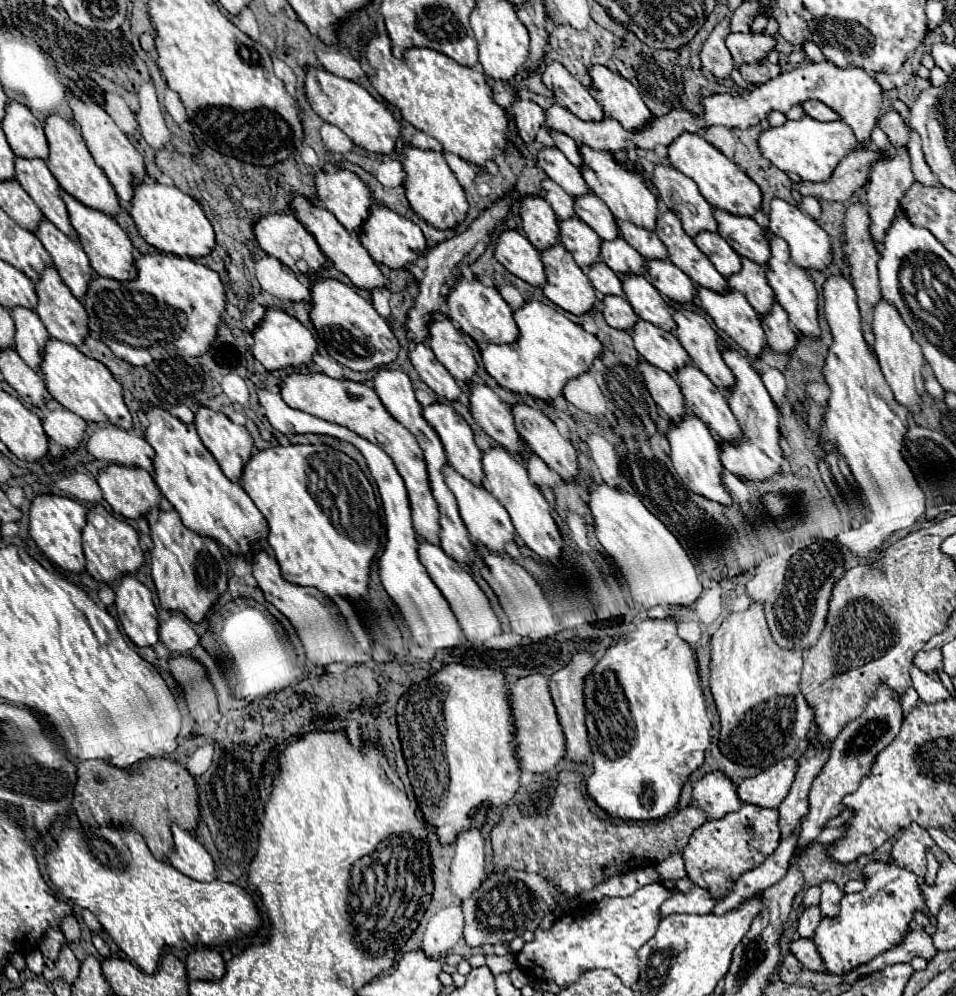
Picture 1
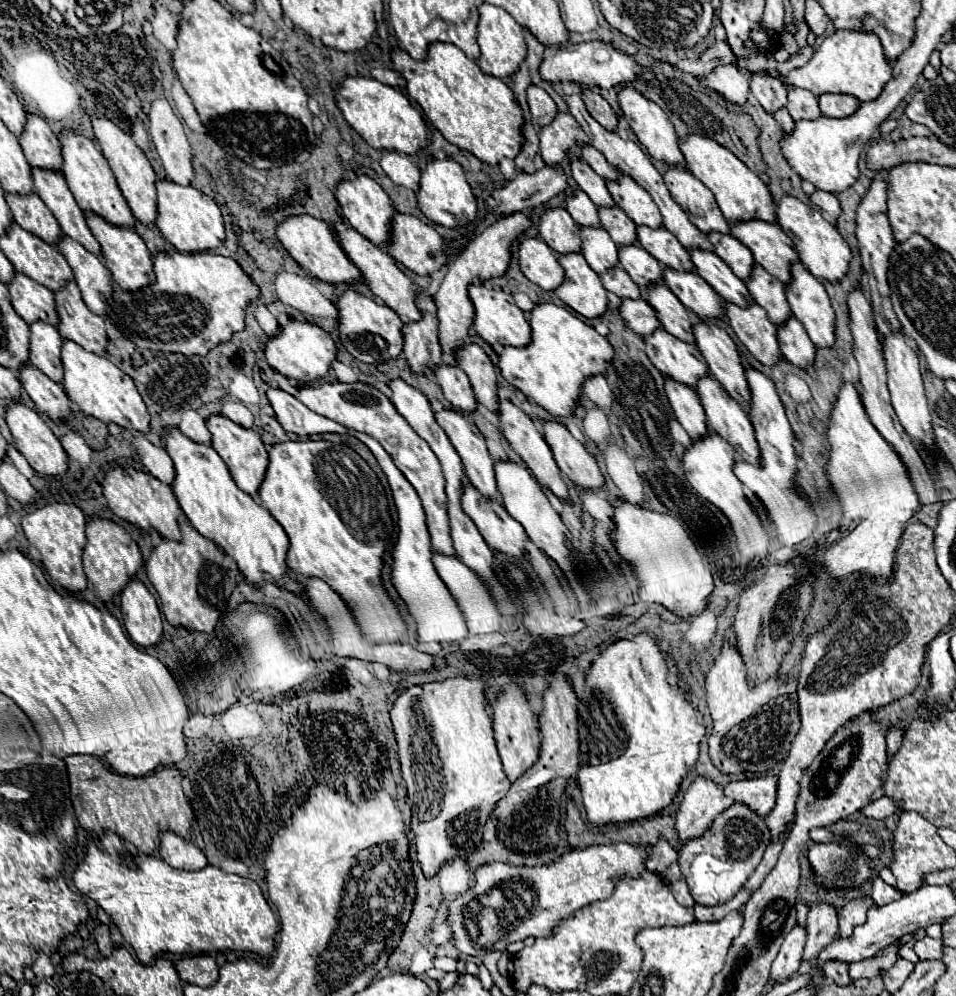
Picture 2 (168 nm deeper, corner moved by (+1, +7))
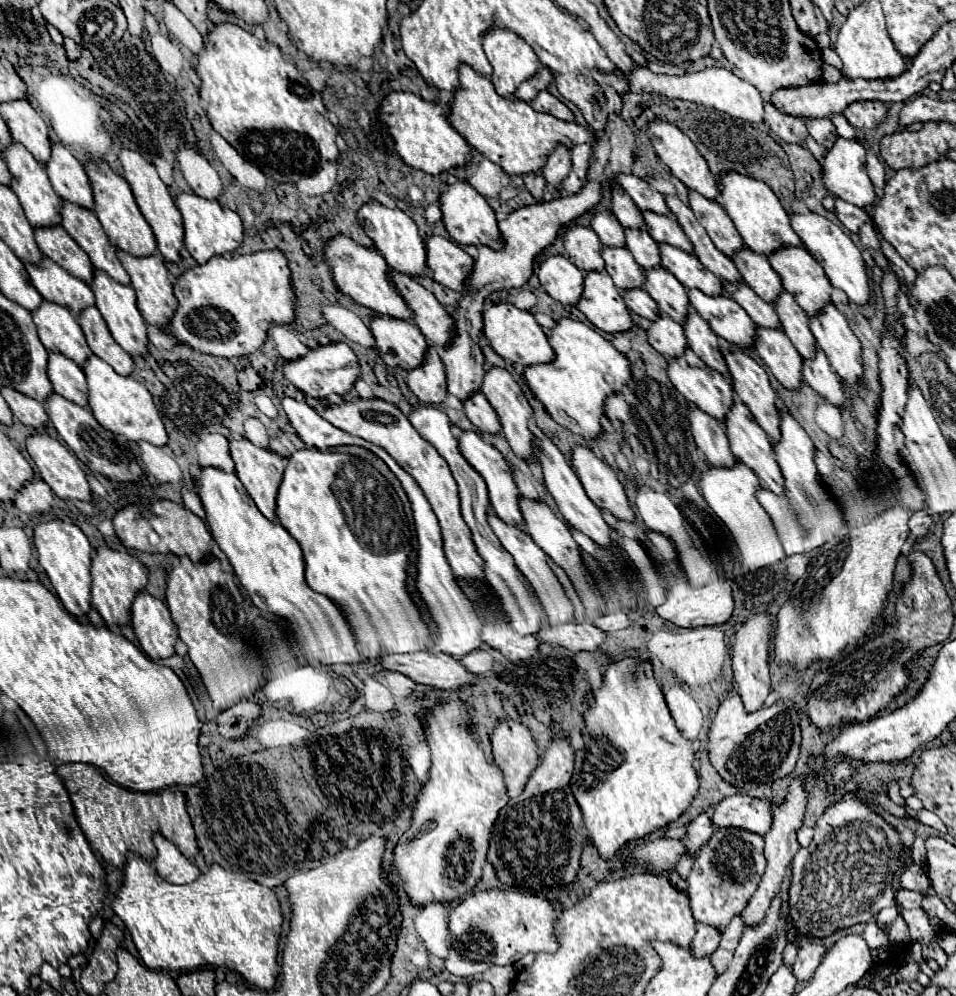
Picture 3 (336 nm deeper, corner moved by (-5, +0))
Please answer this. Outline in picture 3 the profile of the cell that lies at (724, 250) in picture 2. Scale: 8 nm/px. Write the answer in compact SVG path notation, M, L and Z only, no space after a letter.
M749 247L739 249L731 261L735 263L737 271L741 273L743 281L767 303L773 303L777 295L783 291L779 275L773 271L765 255L751 251Z

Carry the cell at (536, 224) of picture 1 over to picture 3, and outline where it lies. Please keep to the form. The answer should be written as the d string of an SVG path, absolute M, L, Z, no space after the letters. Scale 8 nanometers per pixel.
M571 225L561 235L565 255L581 271L603 271L605 263L601 259L601 241L591 227Z

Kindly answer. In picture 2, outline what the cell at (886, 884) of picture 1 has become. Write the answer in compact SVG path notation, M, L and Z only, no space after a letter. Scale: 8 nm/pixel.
M863 898L863 900L855 900L855 902L847 904L839 912L839 934L851 934L853 926L863 924L867 918L867 910L871 906L875 906L871 898Z

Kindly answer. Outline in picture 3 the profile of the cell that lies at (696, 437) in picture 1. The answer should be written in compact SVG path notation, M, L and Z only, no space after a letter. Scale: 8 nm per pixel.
M737 461L733 467L709 467L705 473L701 473L699 487L701 487L701 493L707 501L707 505L715 511L715 515L731 531L731 535L741 551L743 565L747 569L753 571L759 567L767 567L785 557L785 551L773 529L769 515L755 499L755 491L761 487L761 481L745 463Z

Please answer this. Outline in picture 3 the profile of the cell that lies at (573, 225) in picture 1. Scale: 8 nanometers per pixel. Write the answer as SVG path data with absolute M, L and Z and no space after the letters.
M603 247L601 251L605 261L605 271L619 289L641 287L645 277L643 269L635 263L633 255L625 247Z

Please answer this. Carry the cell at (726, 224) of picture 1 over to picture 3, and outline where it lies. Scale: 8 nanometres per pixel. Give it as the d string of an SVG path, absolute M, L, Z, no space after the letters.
M781 247L773 253L769 253L767 259L773 265L773 269L777 271L777 275L781 277L785 291L789 291L795 297L795 301L799 303L799 307L803 307L803 311L807 315L815 315L825 303L831 301L833 287L825 275L823 267L809 255L809 251L805 247Z

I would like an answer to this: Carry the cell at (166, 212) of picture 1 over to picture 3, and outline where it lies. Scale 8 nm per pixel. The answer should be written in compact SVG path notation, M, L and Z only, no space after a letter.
M181 193L175 197L175 205L183 217L183 229L185 229L185 247L191 253L191 257L197 263L207 263L215 255L227 255L233 253L241 241L243 241L243 225L235 211L229 207L219 205L217 201L203 199L195 193Z

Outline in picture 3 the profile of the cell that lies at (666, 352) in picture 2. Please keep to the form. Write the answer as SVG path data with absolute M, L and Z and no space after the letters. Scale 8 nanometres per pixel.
M685 349L685 353L679 357L669 357L667 359L667 373L669 373L669 381L675 385L675 389L687 401L697 405L699 409L703 409L711 417L723 421L725 413L729 411L729 407L733 403L733 389L731 389L731 383L727 377L723 377L715 369L709 369L691 349Z

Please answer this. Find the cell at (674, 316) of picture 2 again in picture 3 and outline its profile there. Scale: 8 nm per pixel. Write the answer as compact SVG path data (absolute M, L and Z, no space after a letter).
M695 309L687 313L687 319L683 323L683 333L687 337L689 349L693 349L693 353L697 353L707 363L707 367L719 371L725 377L729 375L717 345L717 335L709 329L709 325L701 319L701 315Z

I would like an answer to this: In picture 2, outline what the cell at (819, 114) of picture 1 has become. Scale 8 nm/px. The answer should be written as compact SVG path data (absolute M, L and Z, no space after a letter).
M821 94L819 108L829 118L847 118L859 108L859 100L849 94Z

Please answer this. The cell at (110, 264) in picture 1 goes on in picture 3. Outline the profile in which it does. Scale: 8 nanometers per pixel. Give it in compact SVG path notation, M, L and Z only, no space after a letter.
M117 251L117 257L121 261L121 265L125 267L125 271L131 277L131 287L135 289L137 295L137 309L141 311L143 319L151 325L159 325L165 327L177 307L177 299L173 295L173 287L171 287L171 279L169 279L169 271L163 265L163 259L157 255L147 255L147 257L133 257L125 251Z

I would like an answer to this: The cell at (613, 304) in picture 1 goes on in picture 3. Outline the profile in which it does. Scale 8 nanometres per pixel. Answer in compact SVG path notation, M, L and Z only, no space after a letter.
M659 315L647 329L647 341L665 357L677 357L687 349L683 327L669 315Z

